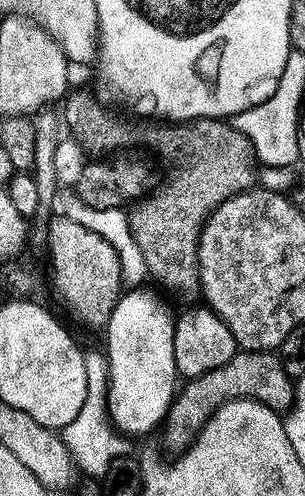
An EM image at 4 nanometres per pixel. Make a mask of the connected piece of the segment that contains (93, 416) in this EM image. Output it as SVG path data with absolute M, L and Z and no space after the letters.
M99 350L84 352L86 363L87 387L86 400L78 416L63 430L67 449L73 454L73 462L86 476L101 477L108 472L111 461L122 458L128 451L128 440L123 438L110 422L106 399L109 393L109 361Z

